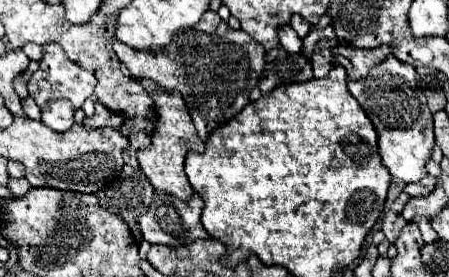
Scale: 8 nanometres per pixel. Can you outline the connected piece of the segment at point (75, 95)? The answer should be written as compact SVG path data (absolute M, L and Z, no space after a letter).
M44 43L42 45L42 53L44 55L40 59L40 67L38 67L38 71L28 81L28 93L30 93L30 97L36 101L36 105L40 109L44 109L46 105L54 103L58 99L68 99L74 105L74 109L80 109L82 103L94 93L96 77L90 71L82 69L80 65L72 63L66 57L64 49L60 49L60 45L56 45L56 43Z

